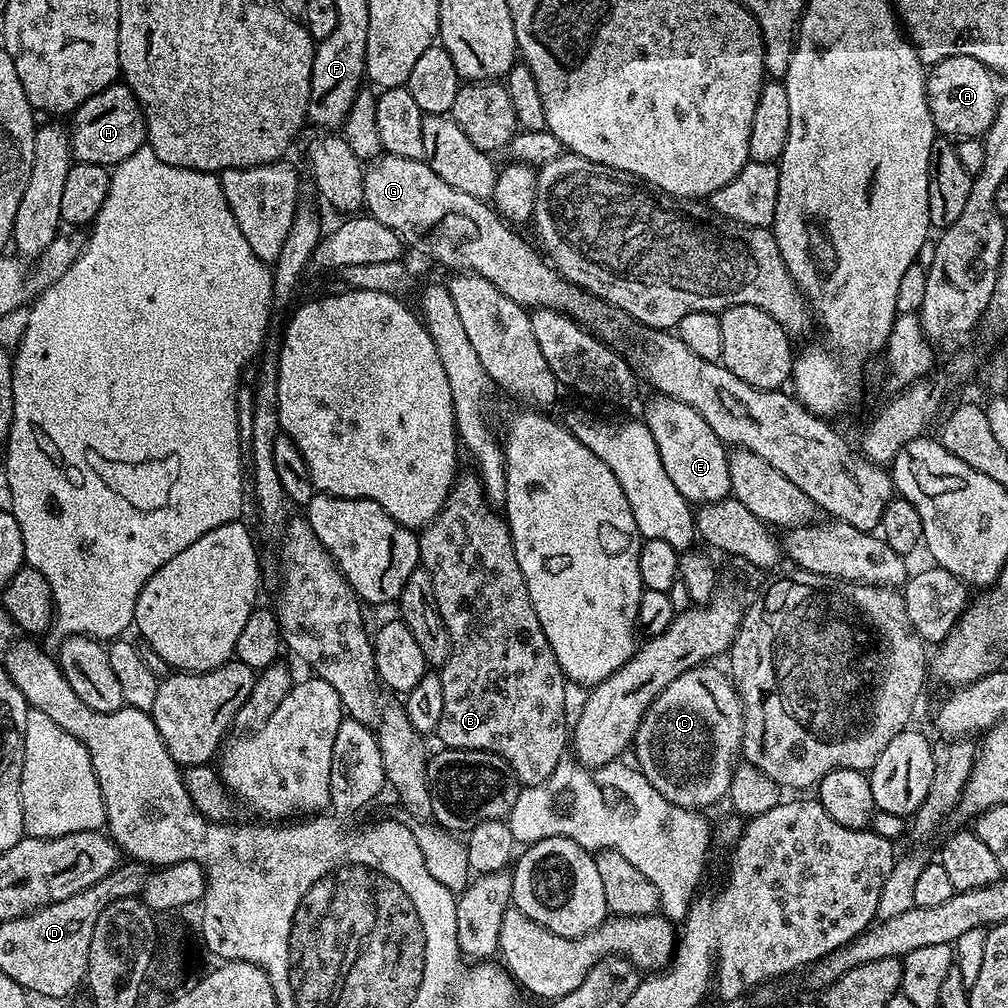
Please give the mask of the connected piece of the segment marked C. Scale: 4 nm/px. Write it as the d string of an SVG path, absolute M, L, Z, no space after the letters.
M712 666L692 668L670 682L670 686L666 686L666 690L662 690L662 694L658 694L646 710L634 741L634 764L646 782L650 782L650 786L666 798L666 802L691 810L708 810L711 804L729 795L732 776L744 746L744 706L736 693L736 685L725 673L723 676L718 669L708 667Z

